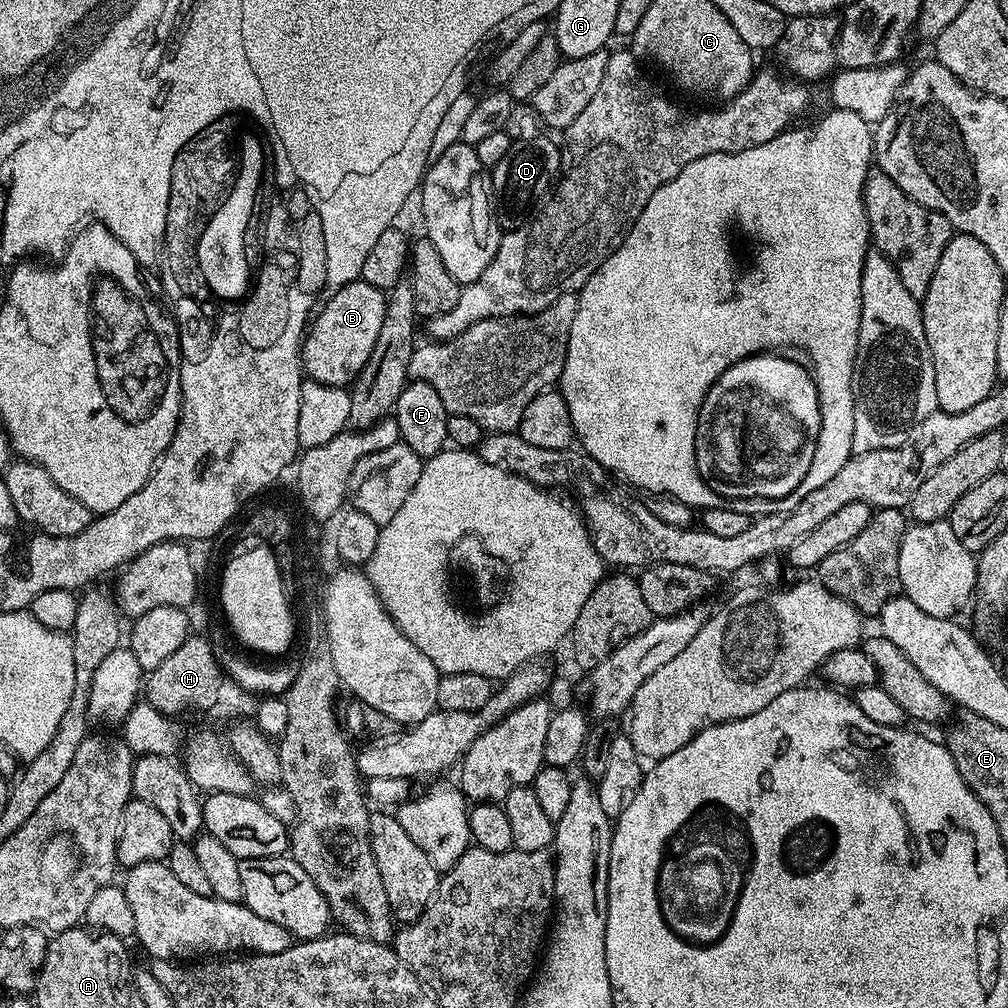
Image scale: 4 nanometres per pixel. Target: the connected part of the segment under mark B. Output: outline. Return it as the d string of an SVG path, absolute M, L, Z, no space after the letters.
M363 279L347 283L335 289L328 302L317 311L315 318L307 325L306 335L300 346L300 363L302 372L309 380L324 385L347 387L356 379L370 358L378 340L378 333L384 322L386 308L385 291L374 287Z

